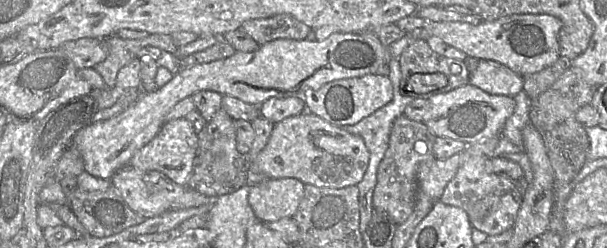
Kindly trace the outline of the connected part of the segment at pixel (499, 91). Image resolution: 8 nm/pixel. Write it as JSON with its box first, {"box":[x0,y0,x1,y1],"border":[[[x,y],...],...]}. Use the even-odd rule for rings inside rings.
{"box":[469,59,524,97],"border":[[[480,59],[477,67],[469,74],[469,84],[492,95],[506,95],[514,97],[521,90],[523,91],[523,83],[524,79],[521,75],[496,61]]]}

